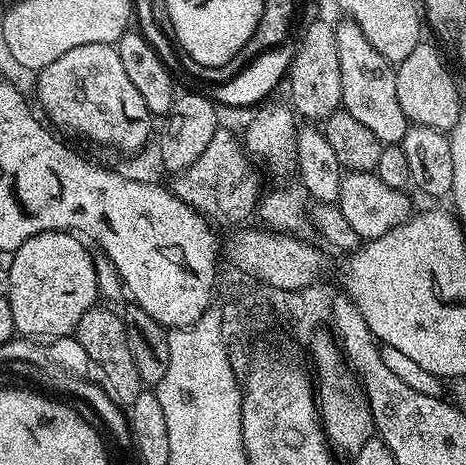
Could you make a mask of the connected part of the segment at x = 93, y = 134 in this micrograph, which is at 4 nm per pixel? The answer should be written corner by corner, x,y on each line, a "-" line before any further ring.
115,45
76,46
68,50
68,54
60,54
56,62
37,73
37,94
43,110
46,111
45,119
55,129
67,128
94,144
119,148
122,152
141,150
142,116
144,117
142,99
124,71

